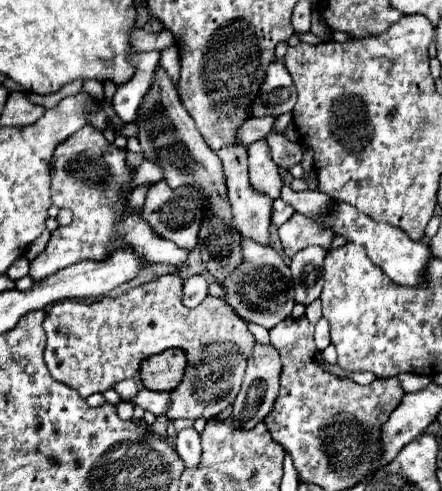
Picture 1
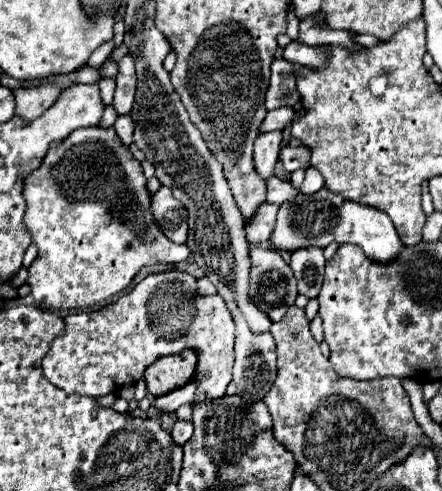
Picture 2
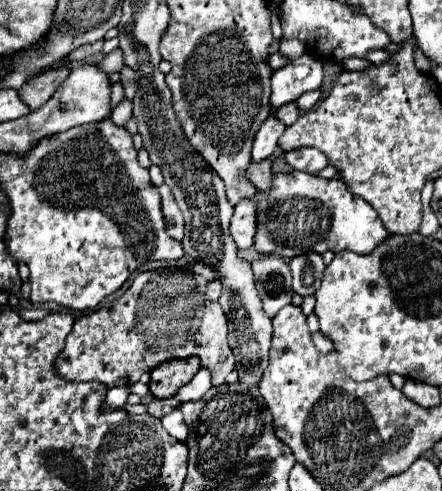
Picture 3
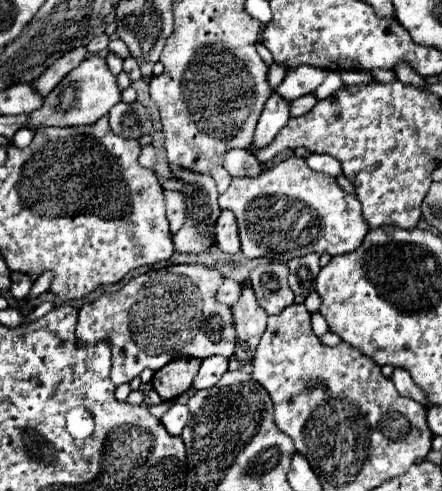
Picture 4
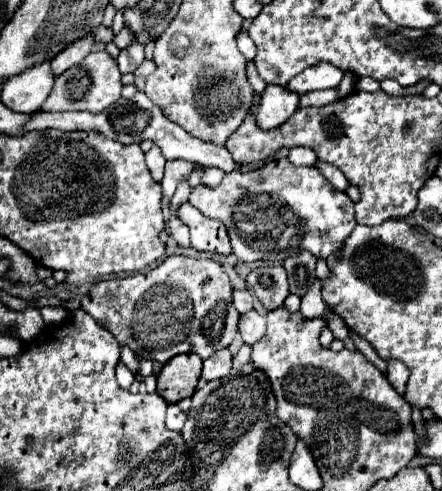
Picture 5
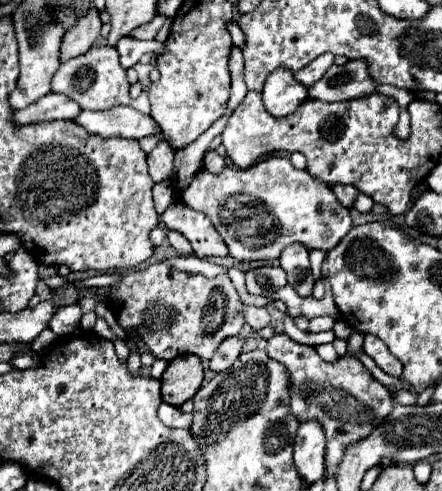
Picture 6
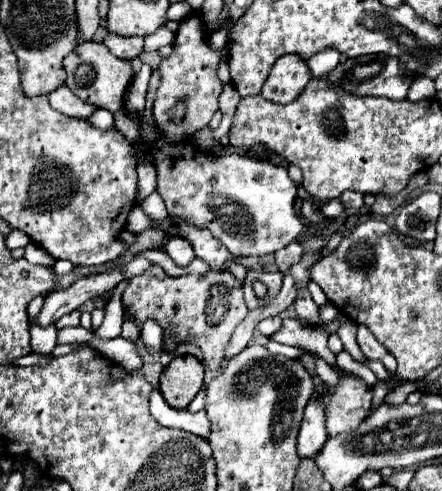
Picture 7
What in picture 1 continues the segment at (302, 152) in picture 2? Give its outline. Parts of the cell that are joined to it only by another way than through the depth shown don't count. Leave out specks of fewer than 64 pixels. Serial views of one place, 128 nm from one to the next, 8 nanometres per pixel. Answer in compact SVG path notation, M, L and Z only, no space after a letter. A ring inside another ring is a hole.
M276 132L268 134L268 136L266 136L266 142L268 142L270 150L272 150L272 158L274 158L274 162L276 162L280 168L290 170L294 164L300 162L300 158L302 158L300 144L290 142L288 138L284 138L284 136L276 134Z

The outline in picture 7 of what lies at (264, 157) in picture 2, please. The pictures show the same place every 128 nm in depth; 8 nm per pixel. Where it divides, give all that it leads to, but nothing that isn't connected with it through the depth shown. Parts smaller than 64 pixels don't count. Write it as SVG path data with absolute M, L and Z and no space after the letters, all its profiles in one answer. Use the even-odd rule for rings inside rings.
M282 56L272 66L260 96L278 104L288 104L304 90L310 78L308 60L300 60L300 56Z

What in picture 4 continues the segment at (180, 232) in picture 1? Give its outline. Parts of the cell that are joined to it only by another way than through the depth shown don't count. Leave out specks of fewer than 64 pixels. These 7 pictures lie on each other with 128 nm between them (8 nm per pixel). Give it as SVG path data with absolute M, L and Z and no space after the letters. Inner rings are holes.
M166 192L166 216L170 222L170 232L176 234L186 220L186 198L182 192Z

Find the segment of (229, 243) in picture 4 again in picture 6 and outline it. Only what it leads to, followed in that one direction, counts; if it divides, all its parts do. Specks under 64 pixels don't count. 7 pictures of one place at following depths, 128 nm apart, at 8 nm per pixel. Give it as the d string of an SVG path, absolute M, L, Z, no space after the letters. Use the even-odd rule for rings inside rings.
M174 200L160 220L166 224L168 230L176 230L188 238L188 242L194 248L194 254L198 258L210 258L210 256L228 256L228 248L220 234L216 232L210 218L202 212L196 212L182 202Z

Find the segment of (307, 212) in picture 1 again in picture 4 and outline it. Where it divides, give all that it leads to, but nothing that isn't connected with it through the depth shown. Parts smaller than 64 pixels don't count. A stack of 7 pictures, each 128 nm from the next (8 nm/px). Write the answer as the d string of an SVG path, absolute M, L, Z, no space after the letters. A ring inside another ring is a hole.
M246 150L226 152L224 168L230 172L230 176L258 176L262 172L262 164Z

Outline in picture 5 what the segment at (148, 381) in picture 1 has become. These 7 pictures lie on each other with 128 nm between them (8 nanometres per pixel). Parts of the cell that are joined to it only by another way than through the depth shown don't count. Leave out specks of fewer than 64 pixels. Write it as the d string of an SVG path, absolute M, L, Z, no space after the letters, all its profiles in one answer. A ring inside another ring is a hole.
M196 354L174 356L158 374L158 394L170 404L190 398L200 380L200 372L202 372L200 356Z

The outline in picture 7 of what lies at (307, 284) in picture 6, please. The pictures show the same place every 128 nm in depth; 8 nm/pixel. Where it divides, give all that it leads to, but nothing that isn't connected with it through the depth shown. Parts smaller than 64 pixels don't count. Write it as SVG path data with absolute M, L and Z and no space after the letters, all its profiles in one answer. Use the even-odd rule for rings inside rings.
M292 242L292 244L288 244L286 248L278 250L274 256L276 256L278 270L280 270L280 272L286 272L292 264L296 264L296 262L300 260L300 256L302 256L302 248L300 248L300 244ZM302 290L302 292L298 292L294 306L296 306L296 312L298 312L300 320L308 322L310 326L322 326L320 308L314 304L314 300L310 298L310 292L308 292L308 290Z

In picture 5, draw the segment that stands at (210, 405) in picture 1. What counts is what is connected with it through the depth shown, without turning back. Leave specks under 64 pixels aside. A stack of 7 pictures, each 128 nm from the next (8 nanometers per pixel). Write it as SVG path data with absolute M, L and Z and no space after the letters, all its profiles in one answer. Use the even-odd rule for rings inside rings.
M168 256L156 268L126 278L96 282L82 298L82 310L146 360L166 364L178 354L194 352L202 360L230 346L238 334L240 314L232 308L232 286L214 260Z

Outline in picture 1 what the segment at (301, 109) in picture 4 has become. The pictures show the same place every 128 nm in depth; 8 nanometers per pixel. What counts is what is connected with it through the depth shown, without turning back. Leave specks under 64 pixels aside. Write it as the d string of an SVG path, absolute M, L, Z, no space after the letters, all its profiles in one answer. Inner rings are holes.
M268 116L268 118L250 118L240 130L238 130L238 138L242 144L252 144L256 140L262 140L268 136L268 132L274 132L274 122L276 116Z

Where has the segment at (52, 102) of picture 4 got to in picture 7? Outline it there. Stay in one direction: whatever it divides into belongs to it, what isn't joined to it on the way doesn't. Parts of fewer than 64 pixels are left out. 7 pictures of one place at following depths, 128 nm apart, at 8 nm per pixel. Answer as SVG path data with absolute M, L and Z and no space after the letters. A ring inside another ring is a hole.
M84 42L78 44L64 60L64 68L68 72L66 86L84 102L106 108L110 112L124 106L126 88L134 76L132 64L128 60L116 58L102 42Z

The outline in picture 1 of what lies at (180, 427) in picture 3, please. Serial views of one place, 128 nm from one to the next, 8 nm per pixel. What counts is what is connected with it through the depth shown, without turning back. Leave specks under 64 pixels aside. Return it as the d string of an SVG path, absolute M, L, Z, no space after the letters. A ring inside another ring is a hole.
M194 428L180 430L180 434L176 436L176 452L186 462L188 468L196 468L196 464L200 464L202 448L200 448L198 432Z

